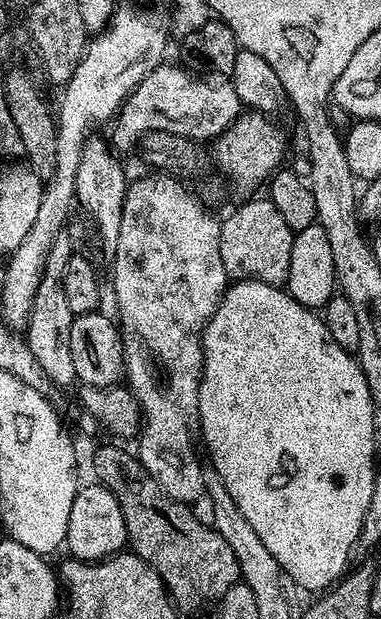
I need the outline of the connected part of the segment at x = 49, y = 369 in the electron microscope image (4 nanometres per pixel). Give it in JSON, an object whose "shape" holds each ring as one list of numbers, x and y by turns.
{"shape":[[58,235,49,245,49,257,45,257,41,285,37,285,37,297,33,297,31,317,25,328,25,338,29,349,33,349,33,357,41,361,41,369,45,369,52,383,60,389,66,389,70,383,76,382,73,352,69,349,69,329,76,315,69,309,69,300,65,298,65,269,73,254,69,235]]}

